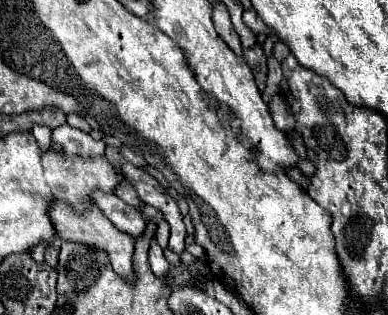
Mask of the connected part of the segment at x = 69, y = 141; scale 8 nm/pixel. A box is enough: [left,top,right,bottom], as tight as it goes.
[52,123,106,157]

